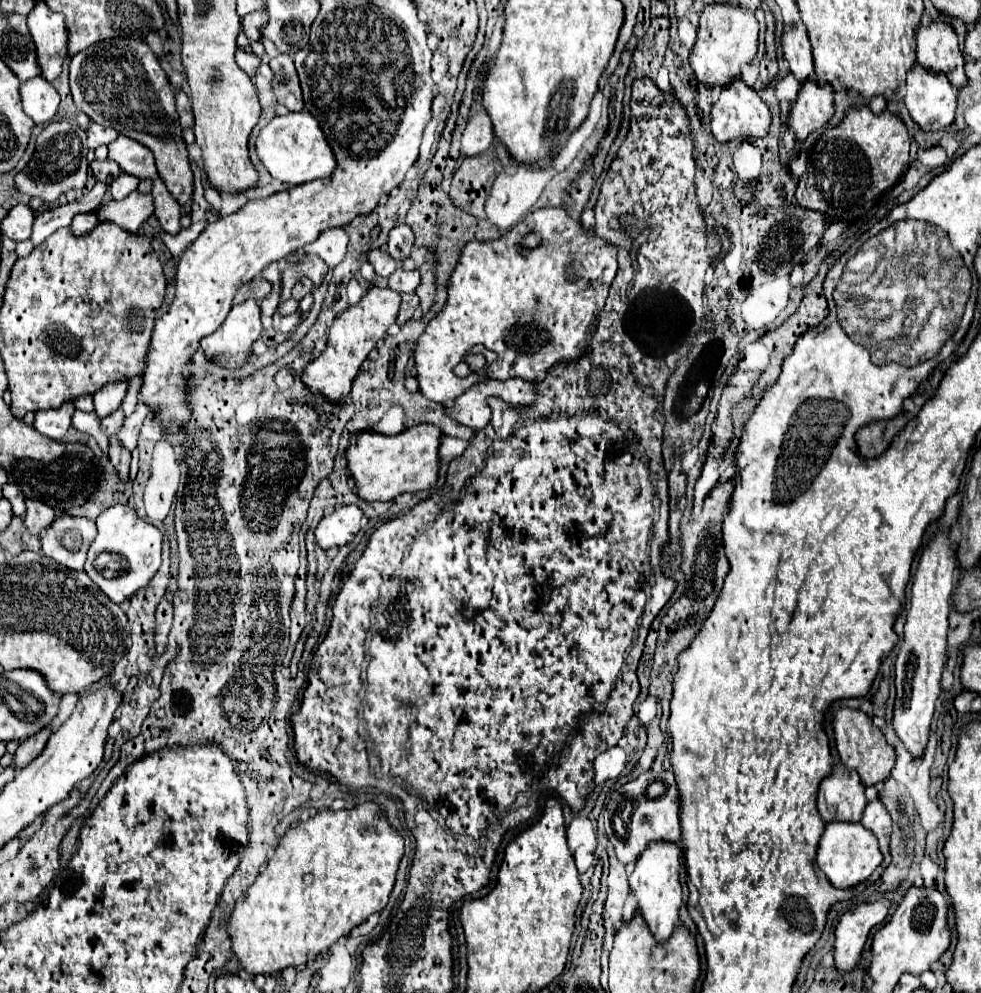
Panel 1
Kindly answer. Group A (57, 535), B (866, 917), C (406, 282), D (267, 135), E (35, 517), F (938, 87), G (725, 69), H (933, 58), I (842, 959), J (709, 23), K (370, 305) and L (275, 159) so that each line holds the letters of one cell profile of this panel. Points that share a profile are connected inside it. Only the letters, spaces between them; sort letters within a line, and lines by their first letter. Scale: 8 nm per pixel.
A
B I
C
D L
E
F
G J
H
K

